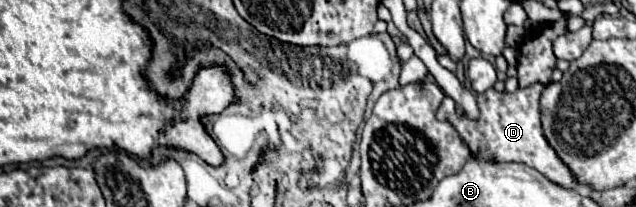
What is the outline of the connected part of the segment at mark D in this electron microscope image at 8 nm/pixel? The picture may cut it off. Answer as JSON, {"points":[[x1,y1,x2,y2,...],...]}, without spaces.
{"points":[[533,83,529,87,517,89,515,93,497,91,491,87,477,97,479,111,481,111,477,119,469,119,467,115,457,115,453,99,445,97,437,109,437,117,439,121,447,121,457,129,459,137,467,143,473,157,483,161,485,159,495,161,495,163,523,163,543,173,549,181,565,189,575,189,581,183,575,181,575,175,571,173,571,169,567,169,567,165,559,161,559,155,555,153,555,149,547,145,547,137,543,137,541,115,539,115,539,97,543,89,545,89,543,83]]}

